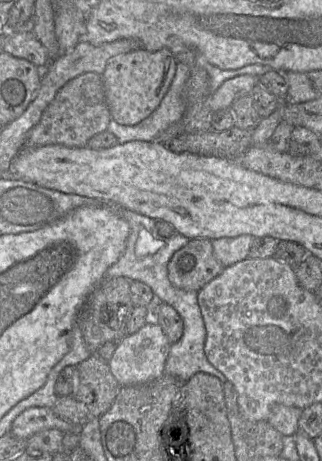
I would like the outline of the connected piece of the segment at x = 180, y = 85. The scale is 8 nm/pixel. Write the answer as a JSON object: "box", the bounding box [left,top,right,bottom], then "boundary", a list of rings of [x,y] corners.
{"box":[107,62,190,143],"boundary":[[[178,62],[174,80],[155,111],[142,122],[124,126],[113,119],[107,131],[113,133],[119,143],[130,141],[157,141],[156,139],[171,125],[181,121],[185,110],[184,85],[190,76],[190,68]]]}

